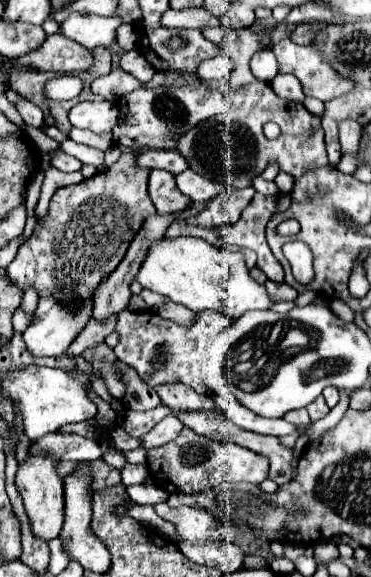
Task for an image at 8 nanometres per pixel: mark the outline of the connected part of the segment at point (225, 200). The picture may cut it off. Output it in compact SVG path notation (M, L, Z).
M244 188L244 190L230 190L230 192L224 192L216 198L212 198L208 202L208 206L194 218L188 218L188 224L194 224L194 226L206 226L206 228L212 228L212 226L226 226L226 224L234 224L242 210L248 206L248 202L252 200L254 196L254 188Z

